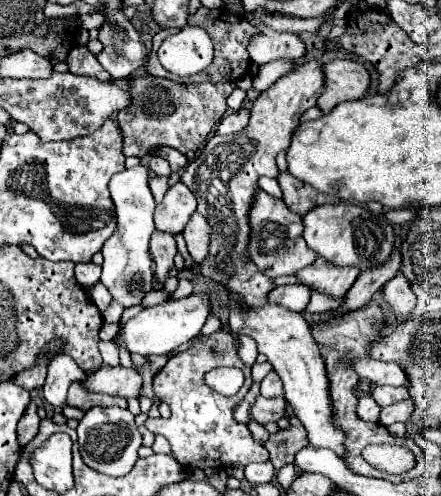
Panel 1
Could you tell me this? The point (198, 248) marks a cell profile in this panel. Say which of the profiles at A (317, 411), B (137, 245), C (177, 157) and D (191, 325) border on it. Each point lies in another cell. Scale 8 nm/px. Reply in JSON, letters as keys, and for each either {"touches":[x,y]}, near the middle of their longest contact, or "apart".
{"A":{"touches":[209,236]},"B":"apart","C":"apart","D":"apart"}

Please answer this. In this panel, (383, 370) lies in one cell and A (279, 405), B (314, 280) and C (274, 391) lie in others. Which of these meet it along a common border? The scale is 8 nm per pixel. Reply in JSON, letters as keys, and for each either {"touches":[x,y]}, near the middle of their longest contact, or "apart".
{"A":"apart","B":"apart","C":"apart"}

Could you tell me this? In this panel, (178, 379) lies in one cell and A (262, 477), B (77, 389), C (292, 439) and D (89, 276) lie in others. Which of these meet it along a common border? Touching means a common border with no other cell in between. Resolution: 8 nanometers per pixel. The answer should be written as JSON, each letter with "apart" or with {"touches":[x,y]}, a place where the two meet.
{"A":{"touches":[256,462]},"B":"apart","C":{"touches":[267,451]},"D":"apart"}

